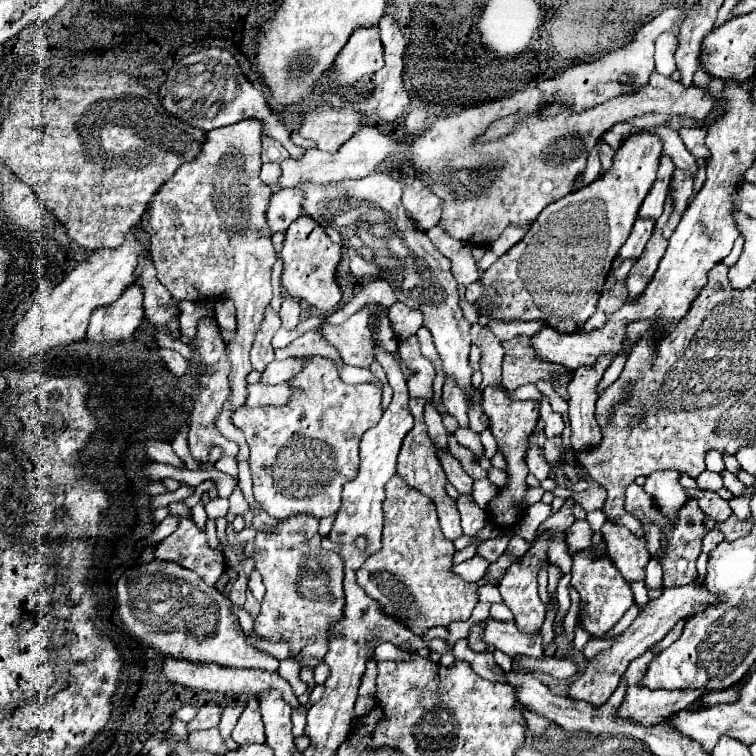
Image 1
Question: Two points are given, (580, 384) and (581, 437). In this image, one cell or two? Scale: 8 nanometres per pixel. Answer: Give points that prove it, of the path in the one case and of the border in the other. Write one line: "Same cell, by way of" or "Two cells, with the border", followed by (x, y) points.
Same cell, by way of (576, 411)

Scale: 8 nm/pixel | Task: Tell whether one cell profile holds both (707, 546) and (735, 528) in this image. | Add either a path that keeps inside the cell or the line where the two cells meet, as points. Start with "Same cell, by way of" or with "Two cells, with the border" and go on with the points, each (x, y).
Two cells, with the border (707, 532), (717, 529), (718, 531), (721, 531), (724, 534), (724, 539), (726, 540)

